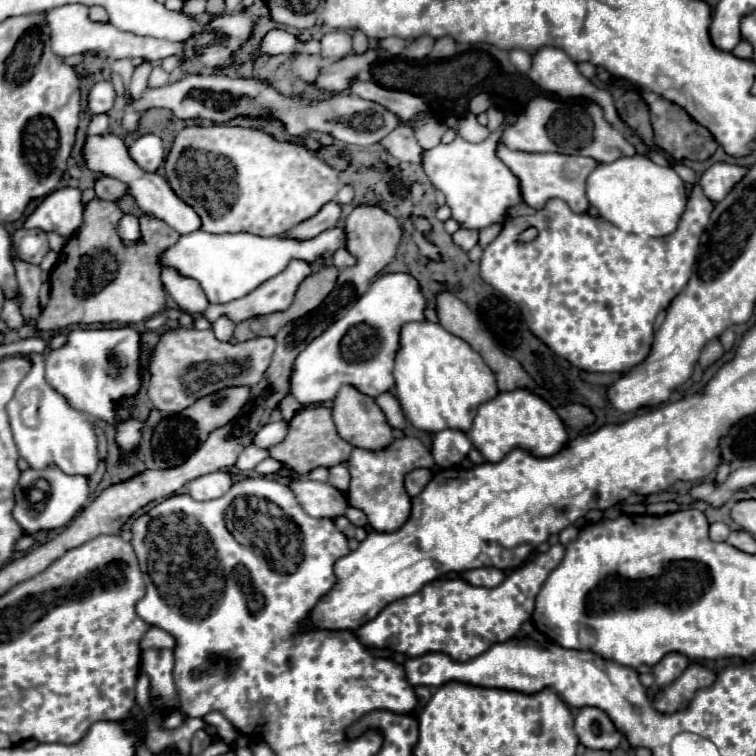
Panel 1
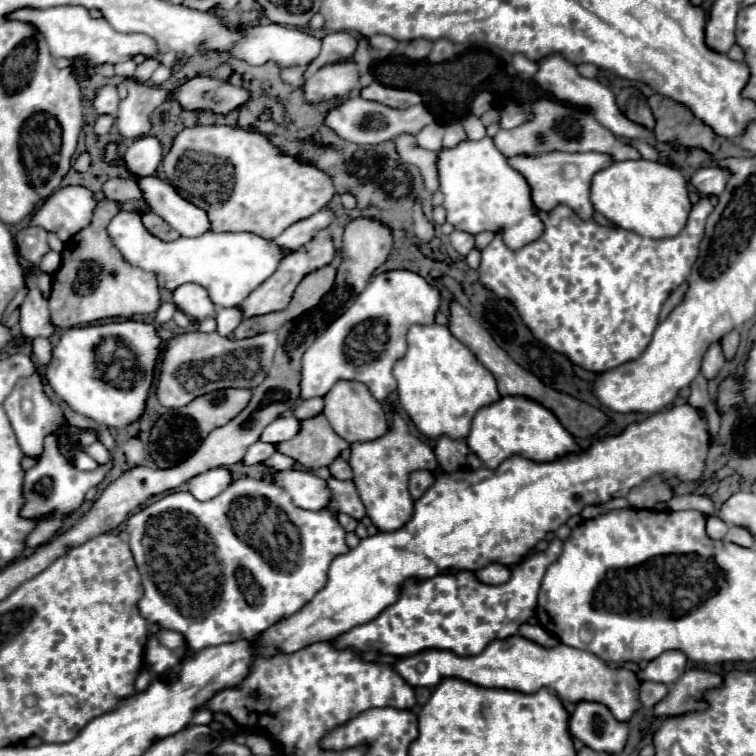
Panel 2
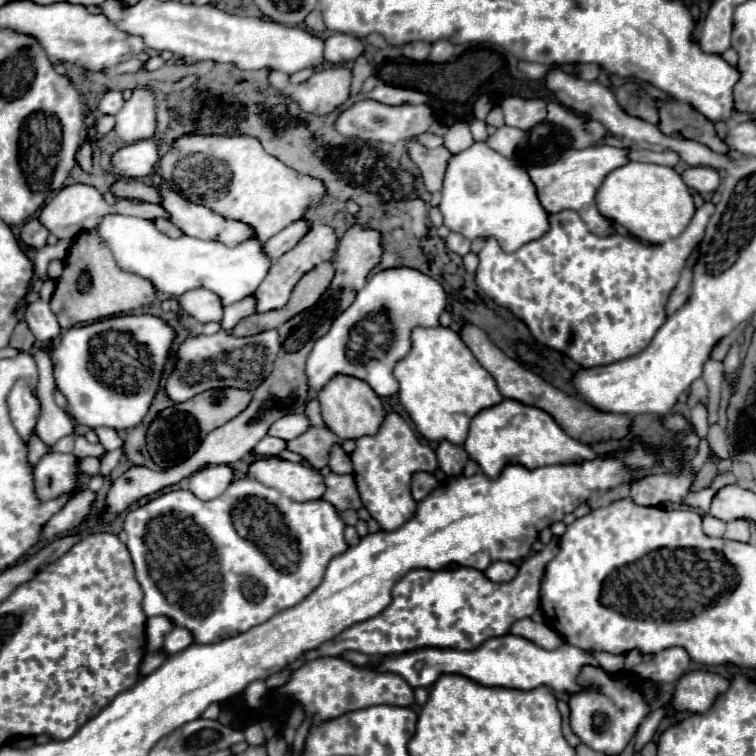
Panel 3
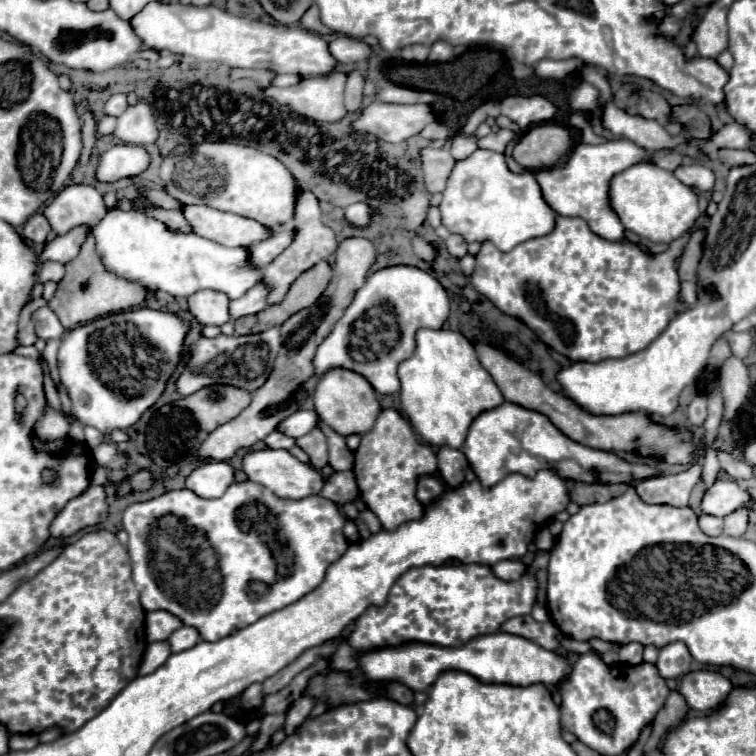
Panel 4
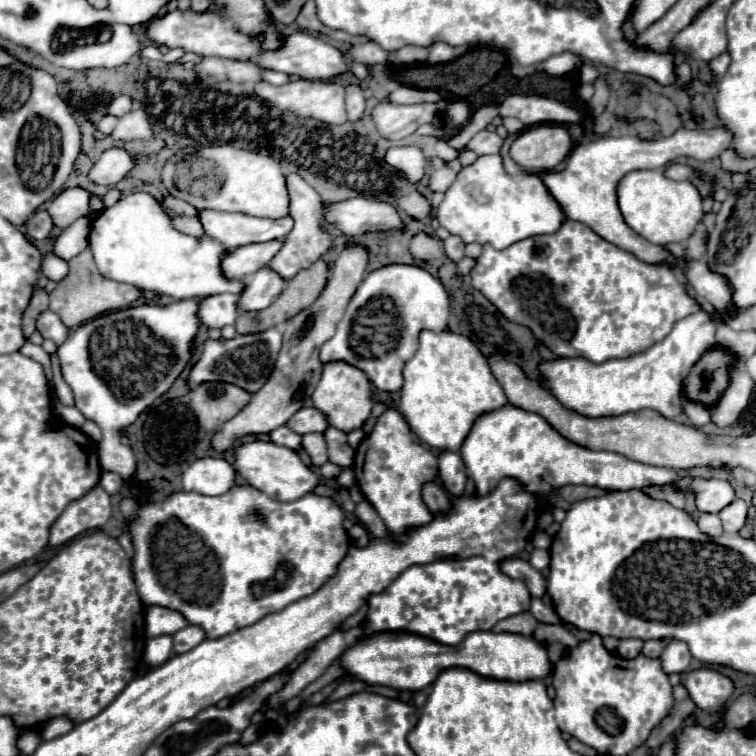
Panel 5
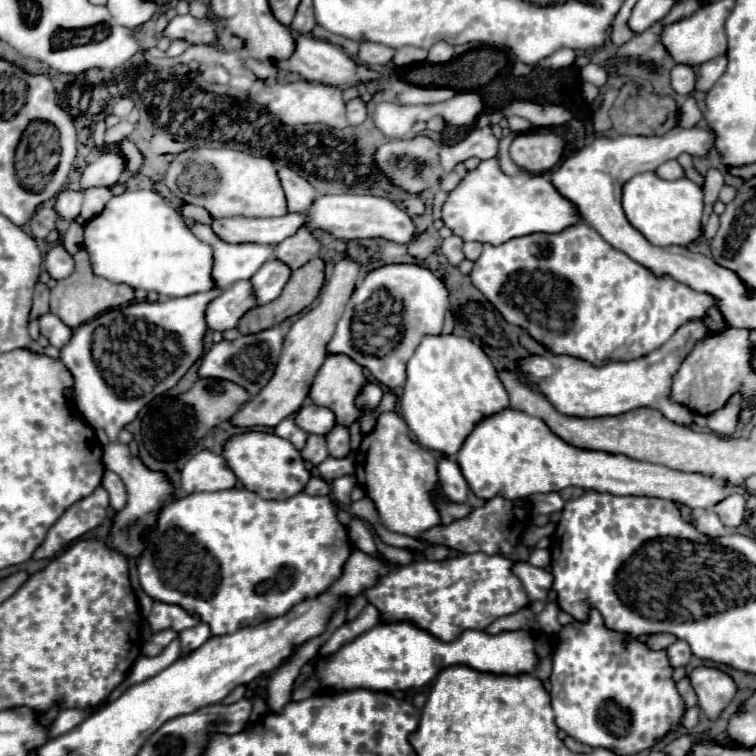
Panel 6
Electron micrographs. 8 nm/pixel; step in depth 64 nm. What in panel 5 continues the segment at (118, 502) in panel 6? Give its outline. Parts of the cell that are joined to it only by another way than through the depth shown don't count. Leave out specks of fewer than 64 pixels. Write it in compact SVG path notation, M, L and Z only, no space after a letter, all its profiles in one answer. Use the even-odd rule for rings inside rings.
M104 472L104 474L102 474L102 478L100 478L100 486L102 486L110 496L120 494L122 478L120 478L118 474L114 474L114 472ZM232 486L220 496L176 492L164 502L138 506L132 498L120 498L120 512L130 524L134 546L136 588L146 606L166 606L202 626L208 638L220 638L236 628L256 624L266 614L314 594L338 570L348 552L350 538L342 526L344 512L332 498L306 494L294 502L266 498L252 486Z

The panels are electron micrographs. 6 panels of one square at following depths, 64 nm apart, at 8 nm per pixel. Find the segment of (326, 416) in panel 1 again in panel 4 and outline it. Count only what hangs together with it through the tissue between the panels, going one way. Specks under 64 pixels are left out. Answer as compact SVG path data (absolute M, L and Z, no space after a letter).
M314 428L312 432L298 438L298 446L310 456L310 464L314 468L322 468L328 464L328 448L326 448L326 436L320 428Z

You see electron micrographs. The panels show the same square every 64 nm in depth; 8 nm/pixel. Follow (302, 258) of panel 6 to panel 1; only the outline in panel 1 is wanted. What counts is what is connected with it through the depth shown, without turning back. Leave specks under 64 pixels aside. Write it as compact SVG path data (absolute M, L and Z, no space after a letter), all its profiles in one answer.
M318 258L314 266L308 264L306 260L290 260L290 264L286 266L286 270L282 270L282 272L276 274L274 278L266 280L262 286L258 286L258 290L252 290L250 294L246 294L246 296L240 298L238 302L230 302L230 304L226 304L226 306L214 306L214 304L210 304L204 316L206 316L210 322L214 322L218 316L226 314L226 316L230 316L234 322L242 322L242 320L248 320L248 318L252 318L252 316L262 316L262 314L272 314L272 312L286 310L286 308L290 306L290 302L294 300L294 294L296 294L300 282L302 282L308 274L312 274L318 266L324 266L324 260L322 260L322 258Z

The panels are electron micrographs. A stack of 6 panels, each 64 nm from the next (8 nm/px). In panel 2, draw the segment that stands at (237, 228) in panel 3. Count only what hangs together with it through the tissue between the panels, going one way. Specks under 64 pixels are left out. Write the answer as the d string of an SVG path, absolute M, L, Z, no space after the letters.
M158 176L138 178L138 184L144 192L144 202L152 208L152 212L162 216L182 236L202 236L212 230L208 214L184 200L172 184L160 180Z

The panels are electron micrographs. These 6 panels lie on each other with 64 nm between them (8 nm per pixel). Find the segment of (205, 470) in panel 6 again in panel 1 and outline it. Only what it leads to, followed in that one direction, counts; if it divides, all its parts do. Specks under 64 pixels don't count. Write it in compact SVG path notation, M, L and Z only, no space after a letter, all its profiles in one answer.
M212 472L212 474L204 474L192 482L186 484L188 488L188 494L194 498L194 500L214 500L214 498L220 498L228 492L228 488L232 486L232 480L230 480L230 474L228 472Z

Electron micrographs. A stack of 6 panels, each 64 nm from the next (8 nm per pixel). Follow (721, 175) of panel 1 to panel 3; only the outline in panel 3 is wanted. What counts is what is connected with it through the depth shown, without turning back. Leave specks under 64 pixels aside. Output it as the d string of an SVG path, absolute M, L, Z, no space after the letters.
M694 166L694 168L686 168L682 172L682 180L688 188L694 188L700 194L708 194L714 192L720 184L718 172L714 168L708 166Z

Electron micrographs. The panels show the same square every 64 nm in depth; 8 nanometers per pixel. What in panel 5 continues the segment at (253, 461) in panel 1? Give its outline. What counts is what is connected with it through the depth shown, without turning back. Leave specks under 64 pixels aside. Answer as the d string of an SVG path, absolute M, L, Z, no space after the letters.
M286 424L278 426L276 430L270 432L270 440L278 442L280 446L290 446L292 450L300 450L302 448L302 436L294 430L290 430Z

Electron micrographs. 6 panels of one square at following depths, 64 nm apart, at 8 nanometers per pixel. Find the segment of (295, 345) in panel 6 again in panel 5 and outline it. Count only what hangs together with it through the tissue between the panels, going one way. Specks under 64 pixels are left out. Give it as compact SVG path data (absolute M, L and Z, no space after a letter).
M350 246L340 252L340 256L334 262L332 276L330 276L326 288L322 290L322 294L318 296L318 300L310 308L302 310L292 320L288 320L286 332L284 332L284 344L282 344L278 362L272 370L272 376L268 378L266 386L262 386L262 390L252 394L252 400L214 434L212 446L218 452L230 450L232 440L242 438L246 434L258 436L258 434L272 432L274 428L286 424L302 406L308 404L308 400L314 392L314 386L318 384L318 378L322 374L320 348L326 340L330 340L334 336L334 330L336 330L338 322L342 320L354 290L358 288L358 284L364 278L366 266L368 266L368 254L362 246Z

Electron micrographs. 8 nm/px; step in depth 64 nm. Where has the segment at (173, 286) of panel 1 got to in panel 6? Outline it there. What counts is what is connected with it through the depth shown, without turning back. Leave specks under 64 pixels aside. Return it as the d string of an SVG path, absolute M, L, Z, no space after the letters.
M250 280L234 282L226 292L222 292L206 310L206 322L210 330L230 330L238 326L238 320L256 306L256 292Z

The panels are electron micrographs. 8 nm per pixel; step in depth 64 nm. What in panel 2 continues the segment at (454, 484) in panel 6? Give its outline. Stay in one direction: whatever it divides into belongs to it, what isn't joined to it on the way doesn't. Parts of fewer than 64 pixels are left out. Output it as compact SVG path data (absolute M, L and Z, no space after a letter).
M440 436L434 446L436 460L444 472L456 472L466 464L468 456L468 446L464 440L452 440L448 436Z

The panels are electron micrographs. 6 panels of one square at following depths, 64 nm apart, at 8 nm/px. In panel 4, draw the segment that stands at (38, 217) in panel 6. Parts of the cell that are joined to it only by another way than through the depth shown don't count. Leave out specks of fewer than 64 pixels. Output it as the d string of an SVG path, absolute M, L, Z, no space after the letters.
M42 212L34 214L26 224L24 224L24 230L22 230L22 236L26 240L32 240L32 242L46 242L46 236L50 232L50 224L46 220L46 216Z

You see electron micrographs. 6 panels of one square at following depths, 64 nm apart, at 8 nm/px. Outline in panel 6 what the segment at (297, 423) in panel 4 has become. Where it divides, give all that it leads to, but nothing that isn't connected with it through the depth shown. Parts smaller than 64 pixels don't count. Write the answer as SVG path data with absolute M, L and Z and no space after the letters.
M310 404L310 406L304 406L300 410L296 422L308 434L320 434L320 436L324 436L324 434L328 434L334 428L336 416L334 416L334 412L330 408Z

